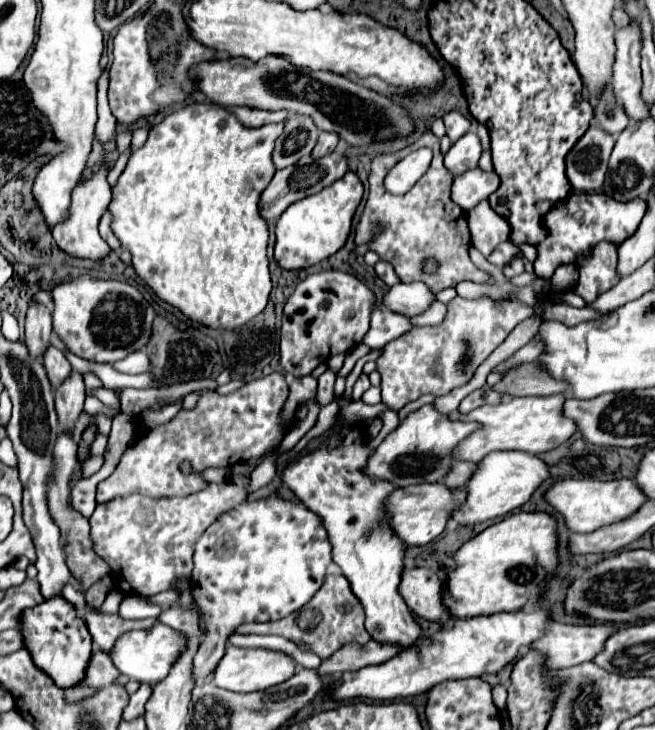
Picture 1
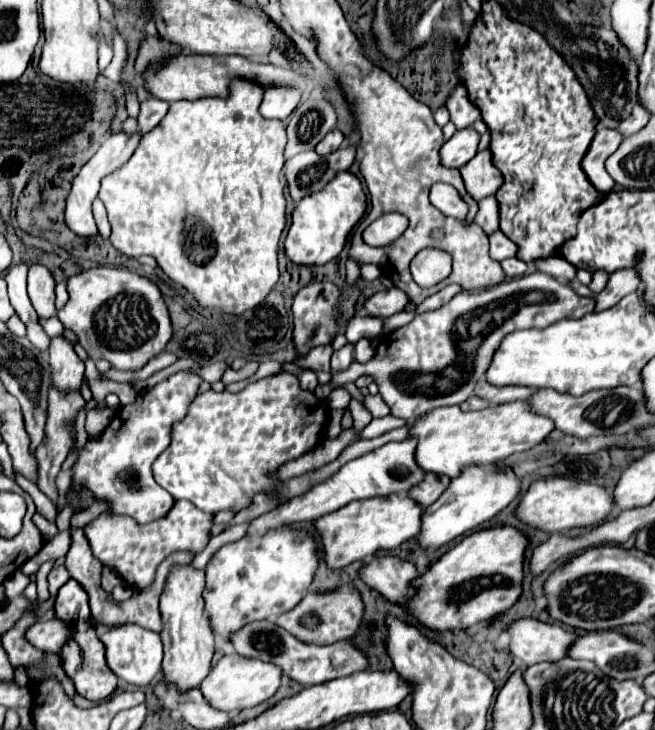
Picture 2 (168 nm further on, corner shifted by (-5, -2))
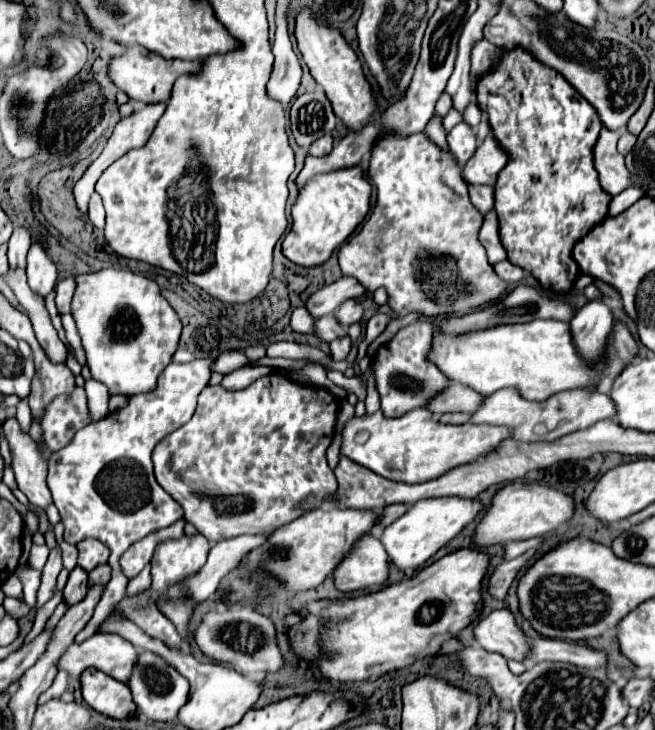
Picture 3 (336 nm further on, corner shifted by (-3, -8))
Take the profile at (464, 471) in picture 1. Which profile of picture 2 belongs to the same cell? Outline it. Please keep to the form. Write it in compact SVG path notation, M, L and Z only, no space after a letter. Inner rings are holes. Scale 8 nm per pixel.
M425 474L423 482L419 482L417 486L413 486L407 496L417 502L419 506L427 506L431 502L435 502L435 498L439 498L439 494L447 488L449 478L443 474Z

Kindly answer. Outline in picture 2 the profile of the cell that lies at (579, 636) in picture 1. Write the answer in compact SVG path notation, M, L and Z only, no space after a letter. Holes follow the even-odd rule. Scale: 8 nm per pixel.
M519 618L511 622L507 632L511 634L511 654L527 666L537 662L555 662L567 656L567 646L571 646L577 638L571 630L533 618Z

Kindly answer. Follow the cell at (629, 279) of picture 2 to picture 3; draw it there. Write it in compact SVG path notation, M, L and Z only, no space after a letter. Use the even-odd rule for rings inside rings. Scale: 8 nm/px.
M601 298L587 302L575 314L575 318L571 320L571 332L585 360L593 362L603 354L607 336L611 332L611 324L613 324L613 312Z

